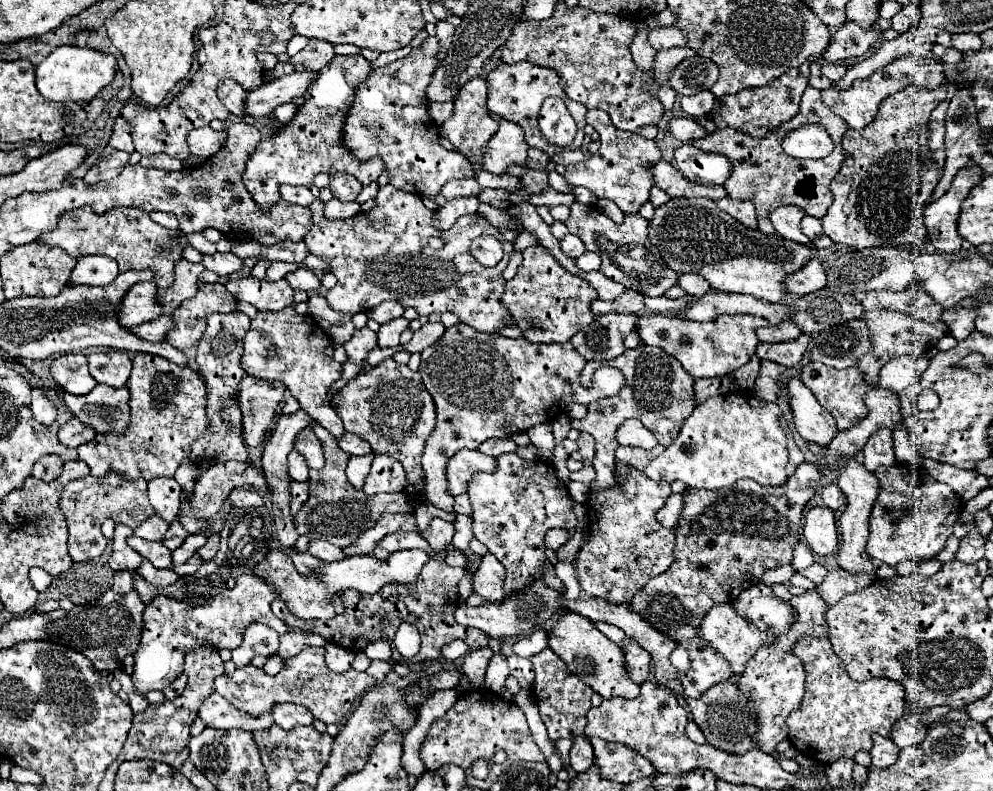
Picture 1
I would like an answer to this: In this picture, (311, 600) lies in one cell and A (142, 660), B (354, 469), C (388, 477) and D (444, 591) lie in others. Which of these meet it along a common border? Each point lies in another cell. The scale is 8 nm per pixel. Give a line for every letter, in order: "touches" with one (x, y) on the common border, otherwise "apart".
A: touches (267, 582)
B: apart
C: apart
D: touches (343, 601)

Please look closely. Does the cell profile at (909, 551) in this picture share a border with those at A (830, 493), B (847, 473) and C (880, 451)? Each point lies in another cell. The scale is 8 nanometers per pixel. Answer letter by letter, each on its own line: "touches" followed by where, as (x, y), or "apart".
A: apart
B: touches (869, 516)
C: touches (883, 466)

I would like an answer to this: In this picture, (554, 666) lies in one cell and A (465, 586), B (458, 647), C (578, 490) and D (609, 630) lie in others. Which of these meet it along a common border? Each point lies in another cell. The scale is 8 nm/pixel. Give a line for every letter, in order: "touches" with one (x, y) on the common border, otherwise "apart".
A: apart
B: apart
C: apart
D: apart

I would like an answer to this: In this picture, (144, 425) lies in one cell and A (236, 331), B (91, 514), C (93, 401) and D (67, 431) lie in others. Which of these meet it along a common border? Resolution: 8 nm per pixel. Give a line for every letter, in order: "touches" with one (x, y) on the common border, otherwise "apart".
A: touches (207, 418)
B: touches (119, 475)
C: touches (129, 416)
D: touches (87, 441)

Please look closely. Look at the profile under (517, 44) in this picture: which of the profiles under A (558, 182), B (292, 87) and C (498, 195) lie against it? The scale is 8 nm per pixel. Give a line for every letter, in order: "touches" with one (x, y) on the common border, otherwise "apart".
A: apart
B: apart
C: apart

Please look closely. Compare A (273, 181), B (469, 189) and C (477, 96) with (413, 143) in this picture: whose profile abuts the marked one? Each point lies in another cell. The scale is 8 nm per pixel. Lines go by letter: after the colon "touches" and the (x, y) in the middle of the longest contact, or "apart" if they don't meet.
A: touches (344, 123)
B: touches (454, 178)
C: touches (465, 158)

